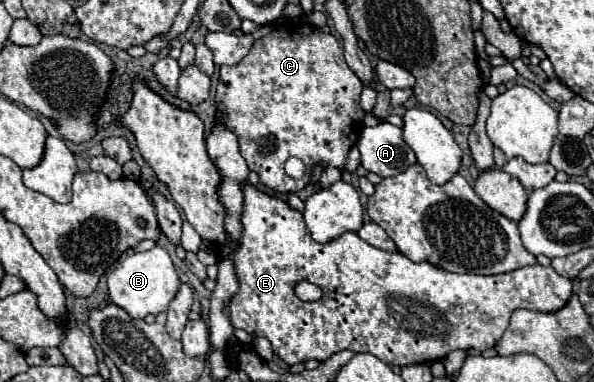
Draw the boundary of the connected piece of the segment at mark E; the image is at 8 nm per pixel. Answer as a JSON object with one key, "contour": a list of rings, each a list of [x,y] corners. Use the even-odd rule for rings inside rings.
{"contour":[[[246,182],[246,186],[242,186],[242,194],[244,194],[244,214],[242,214],[242,236],[240,236],[240,242],[236,244],[234,252],[230,254],[230,260],[234,264],[234,270],[236,270],[236,278],[238,278],[238,292],[234,294],[232,302],[230,302],[230,316],[232,316],[232,324],[236,328],[242,328],[246,330],[248,334],[258,334],[258,336],[266,336],[270,342],[272,342],[272,348],[276,354],[280,354],[280,358],[292,366],[296,362],[306,362],[310,358],[316,358],[316,360],[326,360],[328,356],[332,356],[334,352],[338,350],[354,350],[354,352],[370,352],[374,356],[378,356],[382,362],[386,364],[396,364],[396,366],[408,366],[408,364],[414,364],[414,362],[434,362],[434,360],[442,360],[448,352],[452,350],[458,350],[458,348],[464,348],[464,350],[470,350],[470,348],[476,348],[476,350],[486,350],[486,348],[492,348],[504,334],[506,326],[510,324],[510,316],[516,308],[528,308],[528,310],[540,310],[540,312],[554,312],[558,308],[562,308],[570,294],[572,294],[572,282],[564,276],[560,276],[552,266],[540,266],[540,264],[534,264],[534,266],[524,266],[524,268],[518,268],[514,272],[506,272],[506,274],[496,274],[496,276],[476,276],[476,274],[452,274],[452,272],[446,272],[430,262],[412,262],[410,258],[406,258],[404,254],[400,252],[384,252],[380,248],[374,248],[370,244],[366,244],[356,232],[344,232],[342,236],[338,236],[336,240],[330,240],[326,244],[320,244],[320,242],[314,242],[310,232],[306,230],[306,224],[304,224],[304,218],[298,210],[290,208],[290,204],[278,196],[270,196],[262,190],[258,190],[256,186],[252,186],[250,182]],[[298,280],[310,280],[312,284],[320,286],[322,288],[322,298],[318,302],[302,302],[296,298],[294,294],[294,284]]]}

